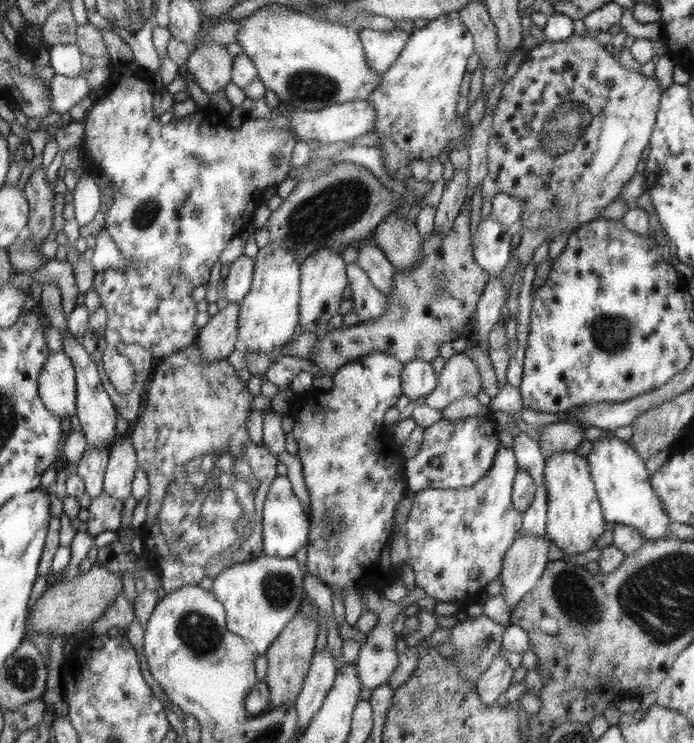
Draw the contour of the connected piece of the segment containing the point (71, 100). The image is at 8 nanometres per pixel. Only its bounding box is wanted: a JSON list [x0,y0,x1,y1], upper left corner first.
[49,71,91,115]

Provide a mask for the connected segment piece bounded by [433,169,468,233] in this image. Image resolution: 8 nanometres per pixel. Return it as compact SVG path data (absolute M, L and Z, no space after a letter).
M455 169L454 177L443 188L440 203L436 207L433 230L436 233L448 233L451 226L456 222L461 208L465 204L468 186L466 171Z

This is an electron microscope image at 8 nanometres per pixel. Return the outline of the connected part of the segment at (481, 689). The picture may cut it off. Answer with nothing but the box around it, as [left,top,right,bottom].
[476,654,514,704]

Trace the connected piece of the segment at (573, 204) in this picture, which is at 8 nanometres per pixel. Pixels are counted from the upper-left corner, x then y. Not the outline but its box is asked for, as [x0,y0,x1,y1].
[488,32,668,239]

